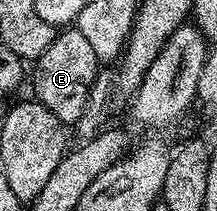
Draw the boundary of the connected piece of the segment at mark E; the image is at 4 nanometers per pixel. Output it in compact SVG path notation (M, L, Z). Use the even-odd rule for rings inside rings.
M64 28L57 33L56 39L42 52L40 58L35 59L36 71L31 71L30 86L36 89L35 101L41 102L58 120L65 124L75 124L84 115L88 106L88 98L102 63L98 56L94 56L94 47L82 36L82 32L75 28Z

